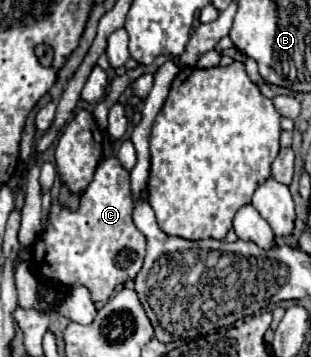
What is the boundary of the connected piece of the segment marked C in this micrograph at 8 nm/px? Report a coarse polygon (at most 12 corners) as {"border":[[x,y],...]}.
{"border":[[102,160],[78,210],[52,200],[32,270],[106,302],[146,238],[130,174]]}

